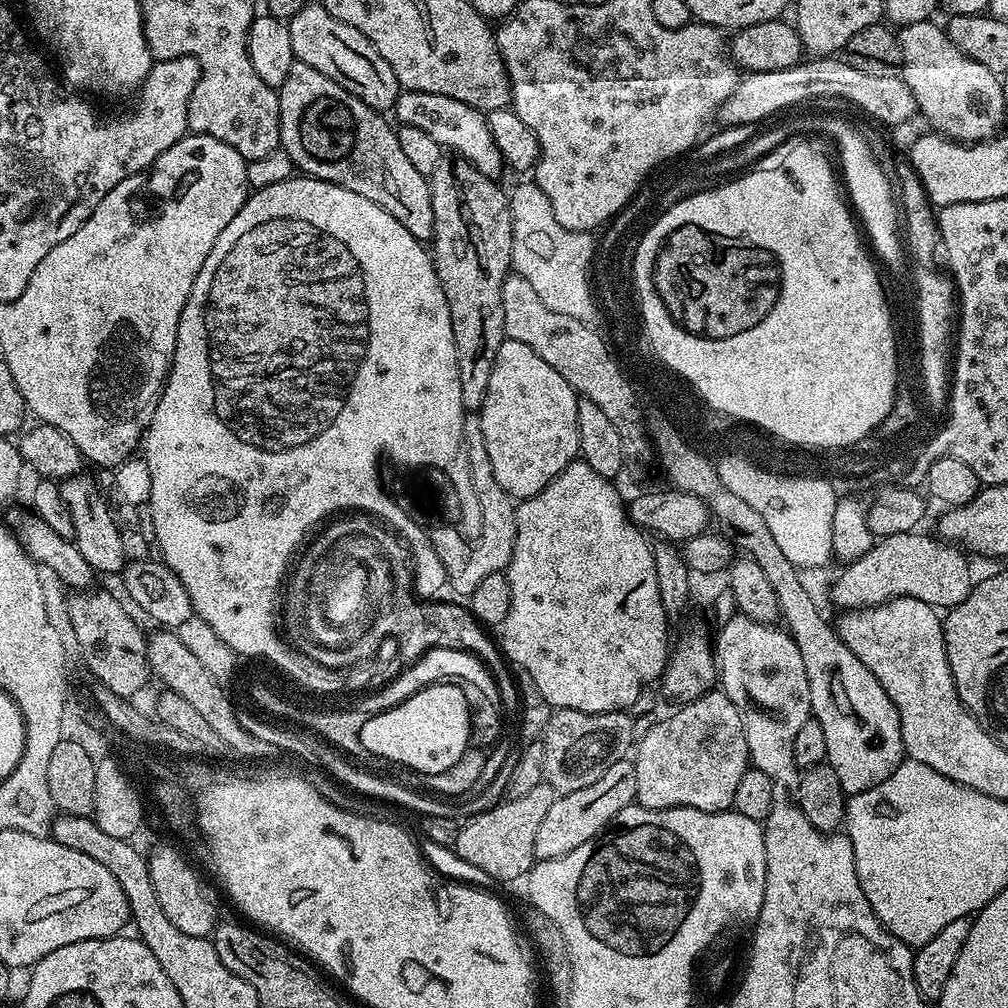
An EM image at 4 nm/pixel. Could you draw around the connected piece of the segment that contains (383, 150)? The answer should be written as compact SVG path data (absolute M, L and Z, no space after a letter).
M294 62L289 66L286 80L278 89L280 94L280 148L292 159L293 169L305 176L315 176L318 180L329 180L332 184L341 184L343 188L354 190L354 194L362 194L362 198L370 198L382 210L386 210L414 238L421 242L431 241L434 226L429 177L418 174L414 166L406 158L402 146L398 146L396 128L388 125L379 111L362 102L354 94L350 94L338 82L326 78L326 74L318 74L314 66Z

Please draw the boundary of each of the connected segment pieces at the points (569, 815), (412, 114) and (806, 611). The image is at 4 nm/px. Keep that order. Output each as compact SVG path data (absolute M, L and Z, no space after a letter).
M625 758L614 762L614 766L610 766L610 770L606 770L606 774L602 774L602 778L598 778L598 782L593 782L591 786L582 786L582 790L557 795L554 806L550 806L545 820L538 826L538 835L534 837L536 859L562 858L562 854L578 850L582 842L590 842L590 838L604 831L604 827L616 817L618 810L635 801L637 786L635 763Z
M401 91L396 100L394 115L397 121L406 126L414 126L417 130L430 134L434 142L438 142L445 150L457 148L458 156L472 163L482 174L497 181L506 165L498 146L494 146L494 138L488 129L488 118L466 102L458 102L458 98L446 98L446 94L430 94L429 92Z
M660 428L660 447L663 449L664 464L668 464L668 473L672 475L672 482L680 484L677 490L694 495L700 492L697 498L707 504L711 519L715 523L716 520L720 523L719 531L727 536L739 551L740 548L744 551L741 553L747 554L754 562L758 562L758 566L762 566L762 574L766 574L776 595L776 607L779 615L782 620L784 616L785 622L783 621L783 623L786 625L787 631L792 633L798 650L802 650L802 662L806 665L806 678L810 682L812 715L822 726L822 734L826 734L826 754L828 755L826 763L834 770L834 774L838 774L838 782L842 782L842 790L848 796L853 796L862 790L870 790L874 786L878 786L878 782L890 778L890 774L894 774L894 770L906 757L898 710L894 706L894 702L890 702L890 694L886 694L886 690L882 690L882 682L878 682L878 678L874 678L874 674L870 674L870 670L866 670L866 666L862 666L862 662L858 662L858 658L854 655L854 650L850 650L850 646L841 642L839 631L833 625L831 628L820 617L820 612L816 609L811 594L804 589L804 584L800 581L801 573L792 565L790 558L786 558L786 554L782 554L778 542L774 542L774 534L770 534L766 521L762 519L762 514L758 514L758 510L754 510L744 499L736 500L736 496L724 492L720 480L716 480L716 472L712 472L712 468L708 468L708 463L705 460L700 460L698 453L688 452L688 448L684 448L684 444L680 445L680 440L676 440L676 436L672 436L672 432L668 432L668 428Z

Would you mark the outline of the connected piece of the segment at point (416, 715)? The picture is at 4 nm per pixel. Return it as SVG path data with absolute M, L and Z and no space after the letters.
M433 682L427 688L415 692L410 699L404 700L401 704L396 704L393 708L387 708L386 711L376 715L369 715L368 720L360 728L358 737L365 753L381 756L384 760L393 760L396 764L405 764L406 767L420 772L419 774L428 776L449 770L450 766L454 766L463 752L470 747L471 734L472 723L468 717L468 700L460 685Z

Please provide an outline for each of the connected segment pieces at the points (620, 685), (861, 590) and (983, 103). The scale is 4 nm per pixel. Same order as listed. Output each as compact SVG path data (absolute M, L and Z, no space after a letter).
M577 458L572 460L566 466L566 470L562 470L562 474L558 474L552 479L552 481L545 486L538 494L534 494L528 500L519 501L516 504L516 537L514 538L514 550L512 551L512 557L508 563L506 569L506 575L510 582L510 614L506 614L503 624L499 625L498 632L498 644L502 649L503 655L507 657L509 661L523 672L523 675L534 678L534 686L538 686L538 690L542 694L542 698L546 698L548 705L553 708L569 708L570 710L582 710L583 712L622 712L631 709L631 704L639 698L644 692L644 687L647 684L652 684L661 679L664 675L664 668L668 665L668 658L670 655L670 643L668 644L668 627L670 627L670 621L666 610L662 606L662 594L658 594L658 574L654 570L654 554L652 553L652 544L649 537L645 535L641 529L637 528L633 524L631 518L628 517L628 509L626 507L626 500L616 493L616 488L609 477L598 474L598 470L590 470L590 466L584 461L583 458Z
M917 530L879 537L862 558L845 563L840 577L832 584L833 602L840 610L873 608L895 596L918 598L937 610L961 604L974 587L972 572L968 569L969 557L957 545L922 533Z
M932 20L905 24L899 29L902 78L916 99L919 115L933 124L935 131L961 144L991 140L1004 124L1003 86L997 73L974 62L954 42L947 31Z

